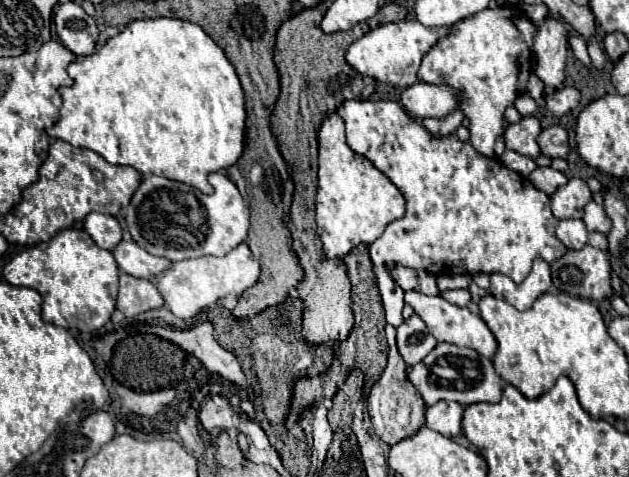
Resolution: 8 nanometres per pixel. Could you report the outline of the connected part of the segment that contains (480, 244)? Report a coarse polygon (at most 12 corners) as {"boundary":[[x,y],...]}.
{"boundary":[[345,100],[349,148],[403,192],[369,246],[389,264],[501,272],[567,252],[551,198],[397,102]]}

